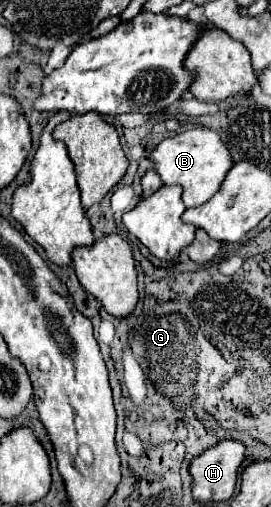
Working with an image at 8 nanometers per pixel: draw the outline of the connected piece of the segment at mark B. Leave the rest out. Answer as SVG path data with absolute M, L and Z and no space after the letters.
M203 127L183 131L175 137L163 139L153 151L155 169L163 179L163 185L181 185L183 201L187 207L197 207L209 201L221 187L227 171L233 167L233 159L219 133Z

